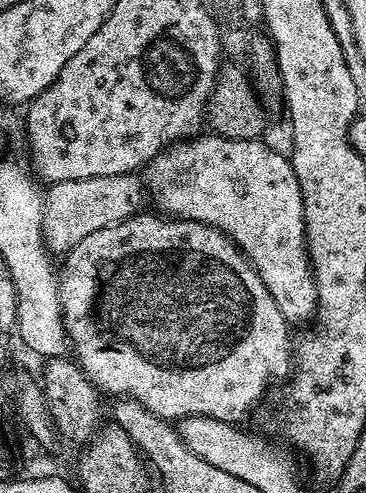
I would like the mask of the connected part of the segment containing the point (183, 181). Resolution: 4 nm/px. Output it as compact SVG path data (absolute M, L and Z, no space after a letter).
M204 132L191 140L175 142L173 146L169 146L161 154L154 156L154 160L150 160L142 171L142 181L147 193L150 195L150 202L153 202L157 206L155 209L161 215L167 216L172 220L201 222L207 226L218 228L222 233L227 234L228 239L231 242L235 242L248 258L248 261L252 263L252 267L258 272L262 284L266 284L270 296L274 296L274 304L278 304L278 308L282 312L284 319L290 324L296 324L296 322L306 321L307 318L309 321L316 313L316 278L312 274L312 264L308 261L308 243L304 240L302 192L298 184L298 176L294 176L294 168L292 167L291 161L285 155L283 158L278 151L271 150L268 146L263 146L262 143L263 141L257 139L228 139L220 134Z

